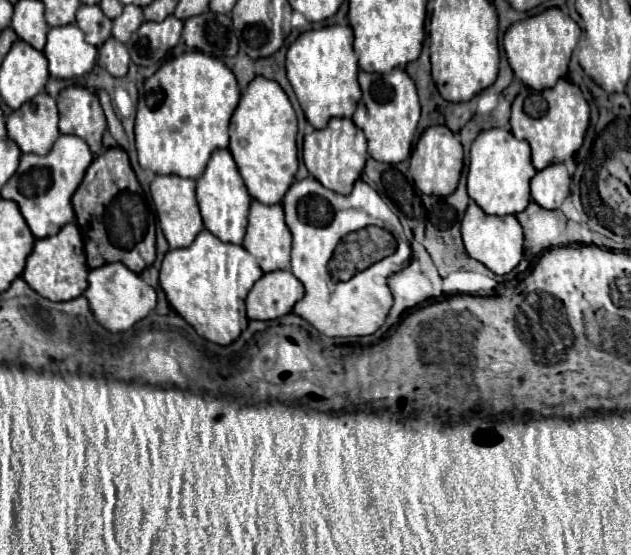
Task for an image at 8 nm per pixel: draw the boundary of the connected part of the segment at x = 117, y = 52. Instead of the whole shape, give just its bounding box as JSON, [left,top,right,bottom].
[98,38,130,76]

